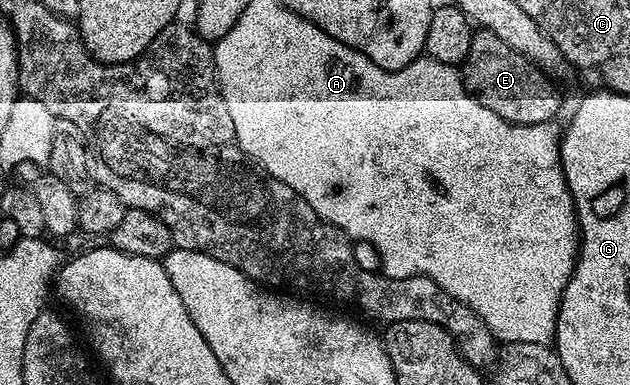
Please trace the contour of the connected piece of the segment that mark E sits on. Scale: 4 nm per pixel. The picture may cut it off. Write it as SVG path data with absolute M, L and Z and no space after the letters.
M478 29L471 40L471 48L463 63L465 89L483 108L491 108L495 116L507 120L510 126L553 122L561 110L558 83L545 74L527 56L507 48L499 36L490 30Z

